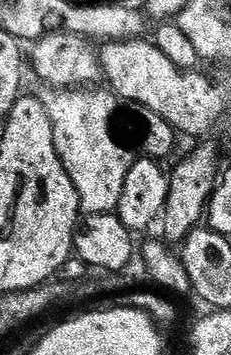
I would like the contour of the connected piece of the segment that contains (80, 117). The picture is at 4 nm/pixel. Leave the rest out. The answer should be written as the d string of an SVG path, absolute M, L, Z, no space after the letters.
M82 87L80 89L59 89L56 91L49 91L49 94L44 94L43 100L47 111L51 115L51 127L55 131L55 147L57 148L57 154L59 159L63 163L63 167L67 171L67 175L71 175L71 183L75 183L75 191L79 195L79 203L81 204L81 212L85 215L99 215L100 213L116 213L119 207L119 198L123 192L123 182L127 180L127 171L131 171L133 162L135 160L135 153L132 153L125 145L120 145L119 142L113 138L113 116L117 113L117 105L119 101L112 92L106 91L106 93L93 93L97 91L90 91L88 88Z

